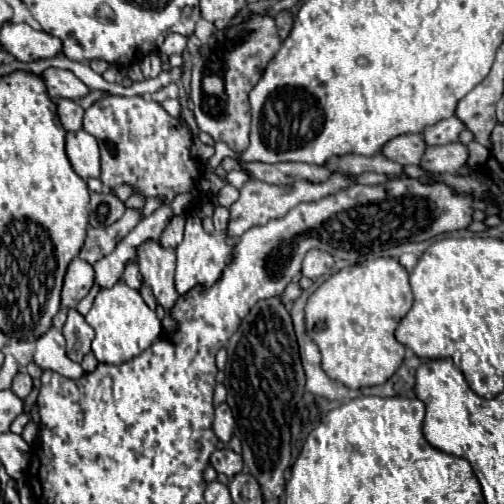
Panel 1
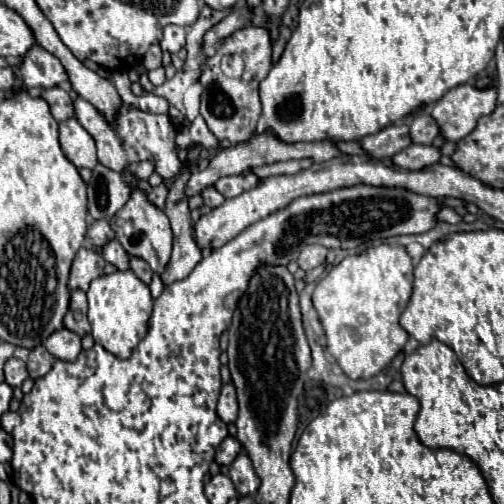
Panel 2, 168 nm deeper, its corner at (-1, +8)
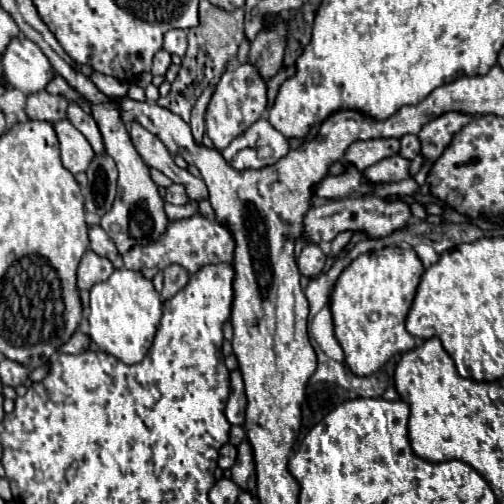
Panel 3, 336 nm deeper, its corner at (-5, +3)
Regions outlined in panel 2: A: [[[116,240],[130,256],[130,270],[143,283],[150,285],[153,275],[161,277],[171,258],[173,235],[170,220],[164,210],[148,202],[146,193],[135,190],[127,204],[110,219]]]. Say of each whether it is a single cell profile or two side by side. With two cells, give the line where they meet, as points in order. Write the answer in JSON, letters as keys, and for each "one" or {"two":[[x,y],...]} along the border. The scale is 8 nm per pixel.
{"A":{"two":[[130,257],[140,257],[150,267],[153,274]]}}

